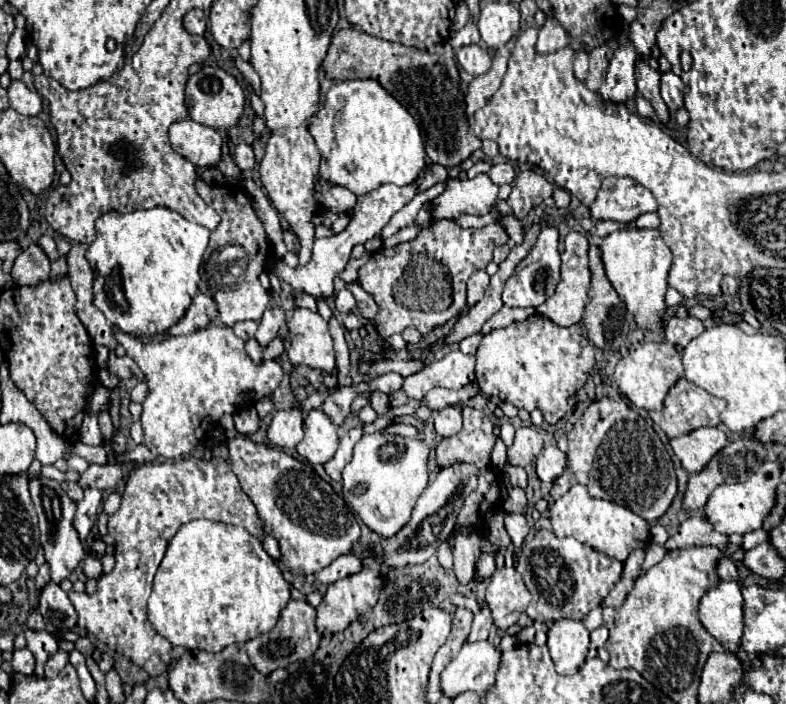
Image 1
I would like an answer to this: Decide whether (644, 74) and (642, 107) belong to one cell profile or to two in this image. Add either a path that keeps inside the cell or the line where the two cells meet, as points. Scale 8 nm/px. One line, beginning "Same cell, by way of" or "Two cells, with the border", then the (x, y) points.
Two cells, with the border (638, 94), (643, 96), (645, 100), (648, 100), (651, 103), (651, 106), (653, 106), (655, 112), (657, 113), (658, 122)

